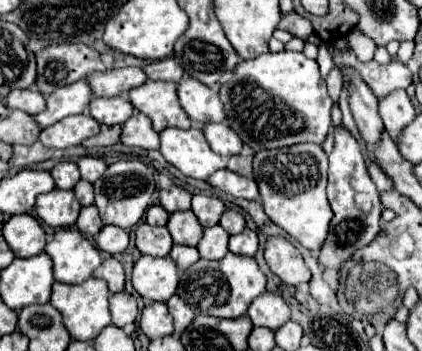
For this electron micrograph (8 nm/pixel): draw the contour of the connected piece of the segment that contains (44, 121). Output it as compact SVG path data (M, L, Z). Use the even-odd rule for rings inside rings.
M78 80L70 86L62 86L46 98L46 110L34 116L34 120L38 122L40 128L46 128L66 116L82 114L88 108L90 98L92 98L92 90L86 80Z

